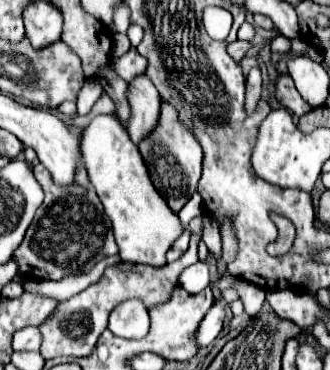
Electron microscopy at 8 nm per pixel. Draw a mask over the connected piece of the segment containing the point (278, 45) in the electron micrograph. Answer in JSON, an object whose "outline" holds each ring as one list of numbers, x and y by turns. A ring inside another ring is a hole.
{"outline":[[277,35,277,37,269,43,269,47,271,47,273,53,289,53,291,41,289,41,287,37,283,37,283,35]]}

